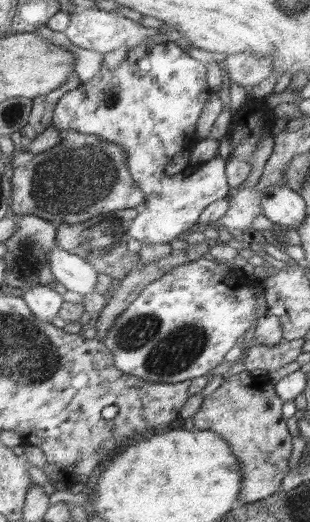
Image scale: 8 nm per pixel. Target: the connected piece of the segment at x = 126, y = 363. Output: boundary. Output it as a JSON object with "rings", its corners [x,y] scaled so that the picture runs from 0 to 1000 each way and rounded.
{"rings":[[[645,492],[639,498],[594,504],[555,513],[542,521],[519,527],[516,533],[494,536],[484,544],[474,544],[455,556],[445,571],[432,573],[432,579],[419,580],[419,586],[371,613],[371,619],[358,623],[345,632],[342,646],[335,646],[332,657],[342,667],[355,670],[371,701],[400,716],[429,718],[439,724],[458,726],[458,730],[484,734],[542,734],[561,736],[574,732],[613,730],[626,724],[642,724],[671,716],[684,707],[719,697],[723,684],[748,667],[768,659],[768,649],[794,638],[819,613],[819,598],[826,592],[826,573],[819,573],[819,552],[842,550],[839,536],[819,540],[806,529],[790,527],[781,513],[758,510],[729,498],[677,500]]]}

